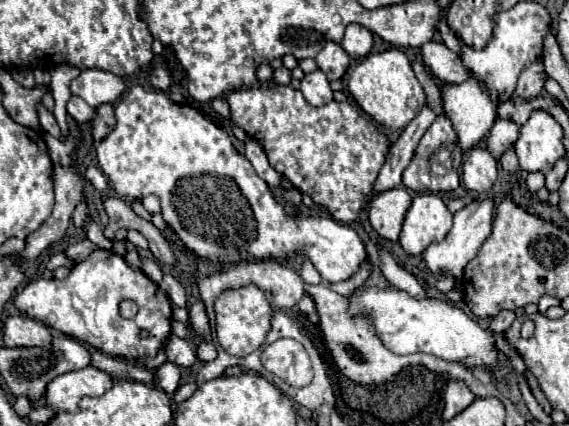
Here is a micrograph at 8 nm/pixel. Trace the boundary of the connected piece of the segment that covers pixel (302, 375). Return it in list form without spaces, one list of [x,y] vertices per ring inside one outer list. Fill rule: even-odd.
[[[282,338],[262,350],[262,364],[266,370],[282,378],[294,388],[312,382],[312,364],[304,346],[296,340]]]

